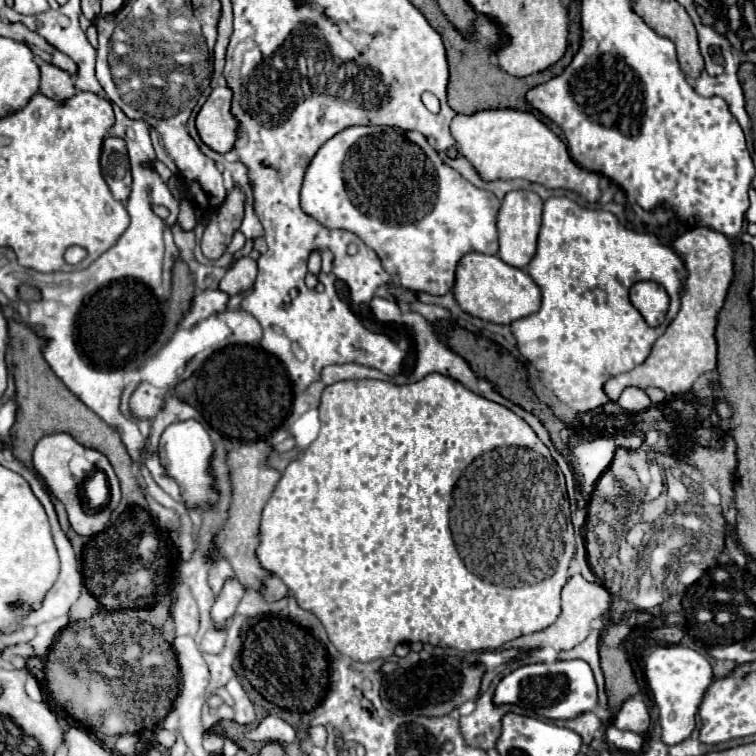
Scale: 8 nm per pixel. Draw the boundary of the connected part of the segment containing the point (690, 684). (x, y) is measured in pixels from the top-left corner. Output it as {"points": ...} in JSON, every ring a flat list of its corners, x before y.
{"points":[[673,644,673,646,659,646,653,654,649,654,643,670,647,684,653,692,655,706,659,710,661,740,665,744,679,744,695,728,695,714,699,712,701,698,709,688,709,684,713,682,711,664,697,650,681,644]]}

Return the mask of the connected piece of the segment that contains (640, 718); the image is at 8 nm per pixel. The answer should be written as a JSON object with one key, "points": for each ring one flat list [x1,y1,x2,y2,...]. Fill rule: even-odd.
{"points":[[633,696,623,702,619,712,613,718,613,724,621,730,629,730,635,734,645,734,651,718,649,718,649,708,641,696]]}

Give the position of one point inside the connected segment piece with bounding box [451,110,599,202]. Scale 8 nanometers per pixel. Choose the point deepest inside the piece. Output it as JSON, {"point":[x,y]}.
{"point":[501,144]}

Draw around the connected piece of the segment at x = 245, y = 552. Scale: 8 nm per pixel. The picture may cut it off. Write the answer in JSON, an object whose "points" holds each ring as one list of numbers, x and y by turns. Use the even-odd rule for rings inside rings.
{"points":[[253,442,253,444,243,444,227,454,233,500,229,506,229,516,227,516,223,528,215,536,215,546,223,554,223,558,229,560,229,564,233,566,235,578,241,582,243,588,253,588,253,590,259,588,261,592,265,588,265,600,275,602,275,600,281,600,287,596,287,588,277,576,263,570,255,558,261,512,263,512,263,506,267,504,269,496,273,494,277,480,281,478,281,472,265,466,269,452,271,452,271,448,265,442]]}

